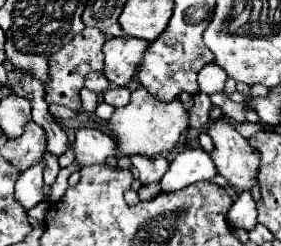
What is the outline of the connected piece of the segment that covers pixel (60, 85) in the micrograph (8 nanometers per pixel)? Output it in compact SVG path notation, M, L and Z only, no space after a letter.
M84 28L72 42L68 42L56 56L50 60L50 84L46 86L46 102L48 104L62 104L72 110L82 112L80 106L80 90L84 88L84 78L90 72L102 70L104 56L102 46L106 42L106 36L96 28Z

